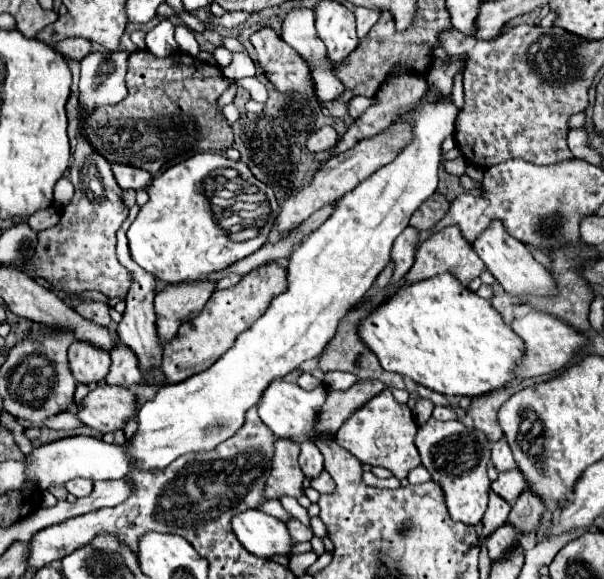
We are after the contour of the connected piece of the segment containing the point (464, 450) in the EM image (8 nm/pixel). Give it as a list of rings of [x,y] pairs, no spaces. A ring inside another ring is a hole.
[[[430,418],[418,428],[414,444],[420,452],[422,466],[444,492],[450,518],[464,524],[478,524],[488,508],[490,492],[490,478],[486,472],[490,464],[490,444],[486,434],[482,430],[468,428],[458,420],[440,422]]]

